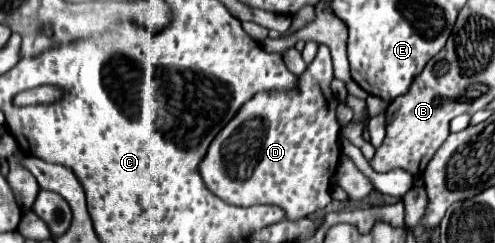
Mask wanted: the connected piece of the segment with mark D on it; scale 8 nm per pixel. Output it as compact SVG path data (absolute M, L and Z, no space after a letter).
M320 44L316 58L306 70L298 76L300 86L296 90L272 90L256 94L250 98L238 114L218 132L212 140L206 158L200 164L200 174L218 198L234 206L252 206L252 204L274 204L286 212L288 220L302 220L332 202L330 196L330 176L336 172L340 158L340 124L336 118L338 98L330 90L334 78L332 58L328 46Z

